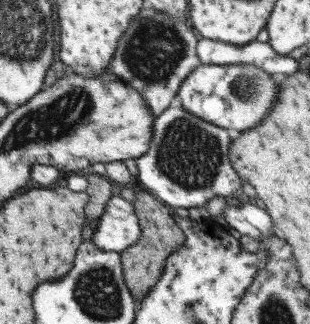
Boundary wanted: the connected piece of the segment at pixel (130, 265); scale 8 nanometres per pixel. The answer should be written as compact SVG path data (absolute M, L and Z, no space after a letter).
M135 181L132 190L135 199L130 204L134 206L135 215L138 217L141 239L135 246L128 247L119 255L121 256L120 265L125 287L138 304L142 297L146 296L146 293L149 293L149 290L161 279L164 261L185 243L185 238L183 232L173 221L169 207L146 192Z

